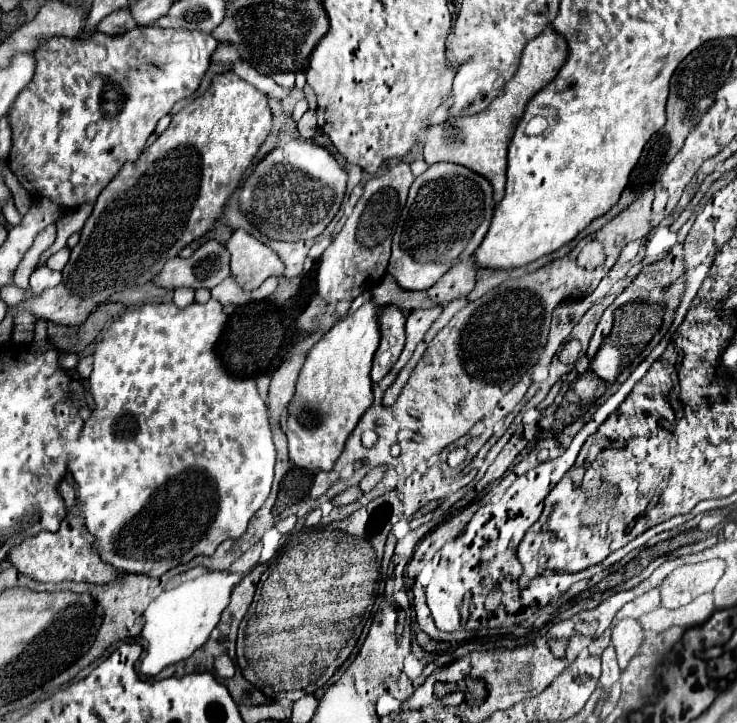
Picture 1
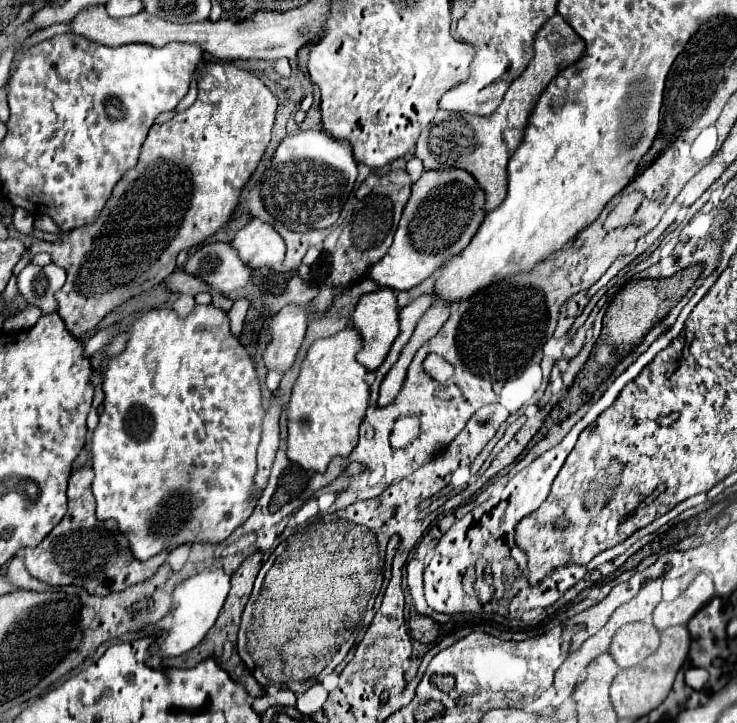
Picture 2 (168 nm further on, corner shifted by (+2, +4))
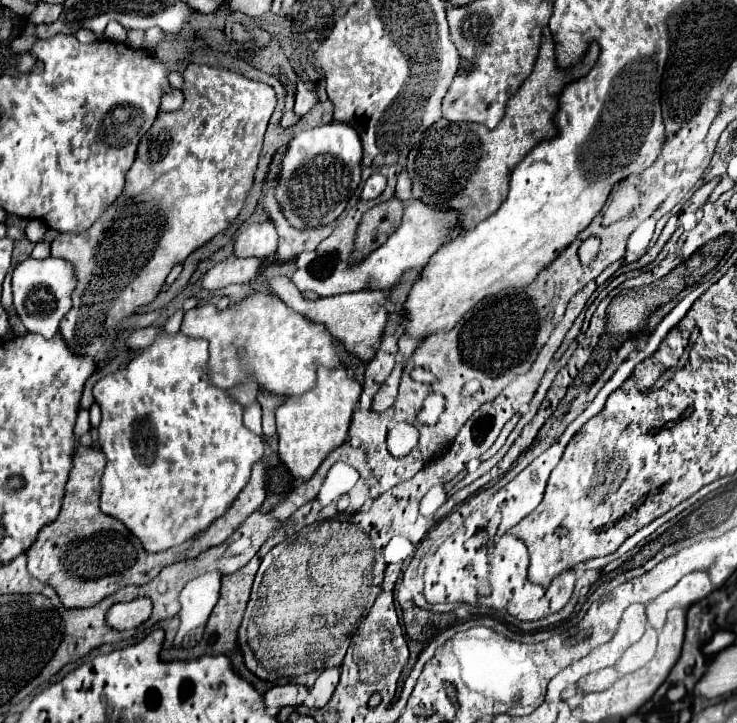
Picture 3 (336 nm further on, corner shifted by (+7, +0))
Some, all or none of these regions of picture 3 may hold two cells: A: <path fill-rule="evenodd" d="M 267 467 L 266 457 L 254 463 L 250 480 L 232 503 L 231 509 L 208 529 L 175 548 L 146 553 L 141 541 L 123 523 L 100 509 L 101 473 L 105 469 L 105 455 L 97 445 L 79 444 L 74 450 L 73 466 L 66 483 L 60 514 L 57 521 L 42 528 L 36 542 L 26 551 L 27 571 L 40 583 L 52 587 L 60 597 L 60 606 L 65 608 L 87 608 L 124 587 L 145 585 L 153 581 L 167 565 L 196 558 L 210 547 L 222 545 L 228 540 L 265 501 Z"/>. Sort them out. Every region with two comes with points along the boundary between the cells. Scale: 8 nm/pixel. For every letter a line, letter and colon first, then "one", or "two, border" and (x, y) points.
A: one

